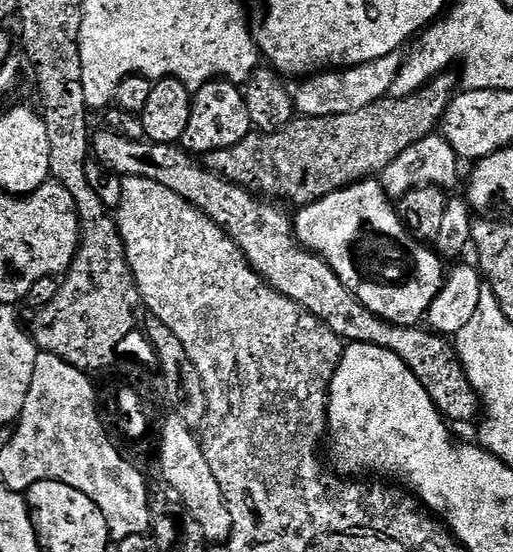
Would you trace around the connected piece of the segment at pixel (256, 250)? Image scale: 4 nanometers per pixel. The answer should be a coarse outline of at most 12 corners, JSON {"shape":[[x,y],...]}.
{"shape":[[110,128],[90,153],[217,223],[336,339],[393,352],[448,423],[480,413],[452,343],[369,313],[278,205],[178,145]]}

